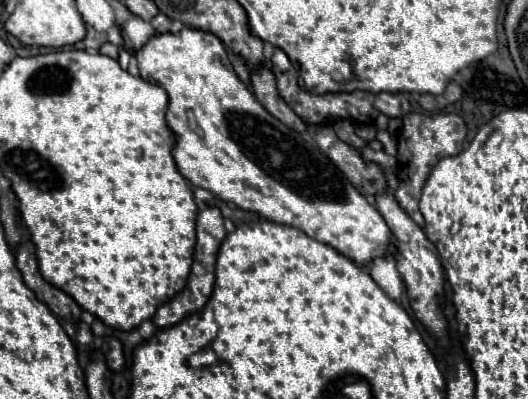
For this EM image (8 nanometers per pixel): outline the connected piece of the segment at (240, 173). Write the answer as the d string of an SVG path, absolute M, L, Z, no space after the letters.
M183 28L179 36L169 32L157 34L141 50L137 50L135 58L139 62L141 78L151 84L159 84L169 94L167 122L177 138L173 158L179 172L193 186L205 188L221 200L233 202L241 210L255 212L271 222L295 226L307 232L307 236L335 248L349 260L355 260L361 268L367 268L375 258L393 254L393 236L383 216L357 188L341 178L341 172L337 172L333 162L319 152L319 148L307 144L299 132L287 128L255 100L235 74L225 46L217 36L193 28Z

